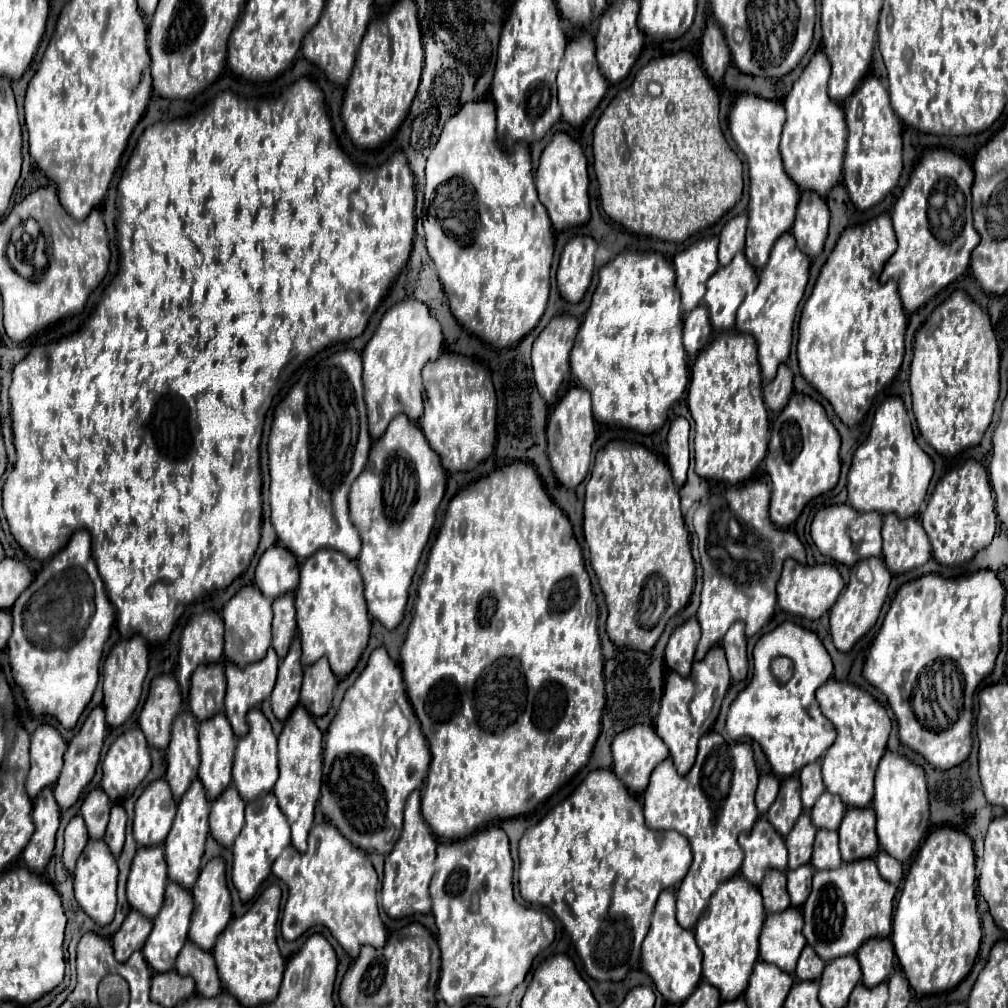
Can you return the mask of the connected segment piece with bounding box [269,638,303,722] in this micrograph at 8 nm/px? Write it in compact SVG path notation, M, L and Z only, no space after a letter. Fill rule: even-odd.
M299 638L293 640L289 654L279 662L279 676L277 684L271 694L271 706L273 714L279 722L285 722L291 710L299 704L299 692L301 692L301 676L303 676L303 664L301 664L301 642Z

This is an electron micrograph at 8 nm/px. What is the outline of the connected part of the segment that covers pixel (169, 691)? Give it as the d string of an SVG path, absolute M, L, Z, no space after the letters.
M173 674L157 676L151 682L147 702L139 716L139 728L151 748L165 750L171 740L171 724L183 710L183 698Z

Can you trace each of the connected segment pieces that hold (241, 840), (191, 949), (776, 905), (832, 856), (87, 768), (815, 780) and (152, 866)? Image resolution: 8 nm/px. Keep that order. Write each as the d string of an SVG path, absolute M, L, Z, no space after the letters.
M269 792L255 802L247 804L245 808L245 826L243 832L235 838L233 844L233 866L231 866L231 880L233 886L239 892L239 898L243 904L247 904L259 890L259 886L265 882L265 878L271 874L273 862L281 856L281 852L291 844L291 830L287 824L287 818L277 806L275 796Z
M187 942L177 958L175 970L179 976L191 976L195 980L195 992L197 996L211 998L221 992L215 960L211 952L205 952L197 948L193 942Z
M779 870L767 872L767 878L759 886L767 914L777 914L789 908L789 896L787 896L785 884L787 884L785 872L779 872Z
M819 830L811 856L811 866L815 870L827 870L827 868L839 868L839 864L841 864L841 854L837 846L837 832Z
M97 706L87 716L87 720L83 722L81 730L75 734L75 738L69 742L69 748L65 752L65 766L61 770L59 780L53 784L53 794L55 794L55 800L57 800L59 808L63 808L63 810L71 808L81 798L81 794L89 786L89 782L93 780L95 770L97 770L97 762L99 762L99 756L101 756L103 740L105 740L105 730L107 730L105 710L103 710L103 706Z
M815 762L815 764L809 764L807 768L803 768L799 778L801 778L803 808L805 808L805 812L809 812L813 808L815 800L825 792L825 784L821 778L821 762Z
M161 846L139 848L127 882L127 900L131 908L153 920L163 906L167 882L167 864Z

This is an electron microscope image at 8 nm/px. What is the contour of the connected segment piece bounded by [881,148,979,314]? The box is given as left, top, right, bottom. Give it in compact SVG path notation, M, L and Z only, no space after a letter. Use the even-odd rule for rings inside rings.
M933 148L927 150L925 156L919 160L919 164L909 176L907 186L903 188L893 206L891 220L899 248L887 260L881 274L881 282L893 280L897 284L901 304L909 314L917 312L935 294L939 294L943 288L947 288L951 282L955 282L959 276L967 272L971 252L975 244L979 244L979 234L973 228L971 214L971 184L973 172L961 156L949 150ZM947 182L957 186L957 190L961 192L961 200L947 198L945 206L941 208L941 216L937 218L929 212L929 196L939 184Z

